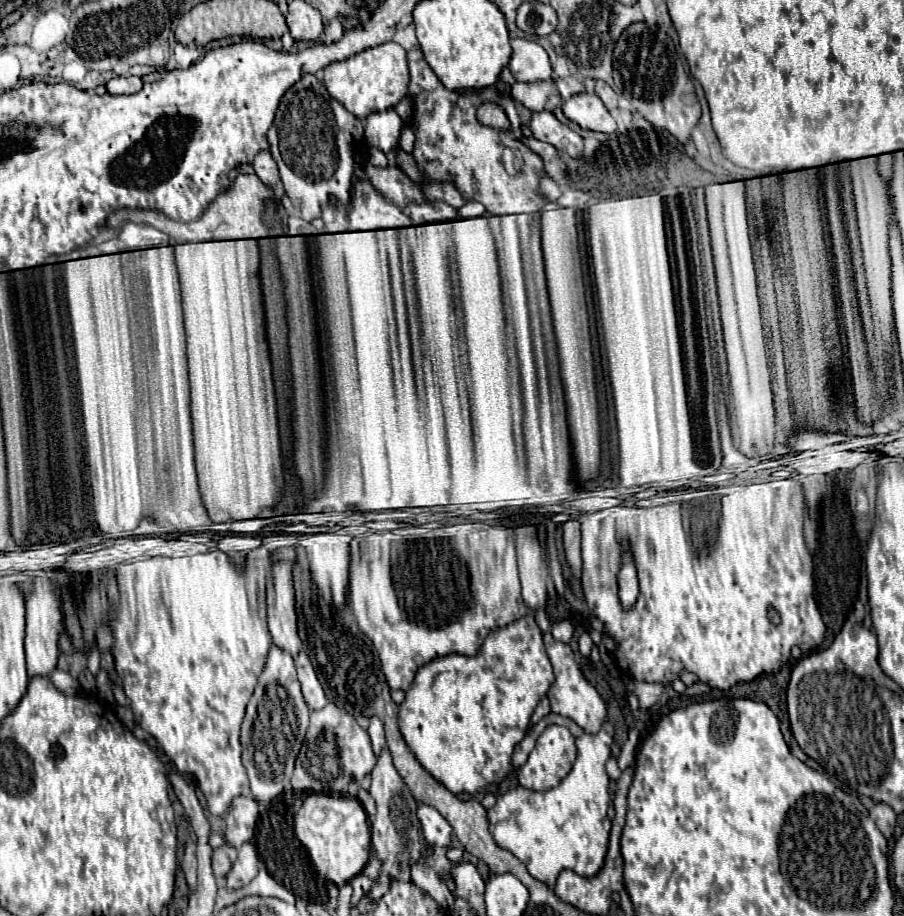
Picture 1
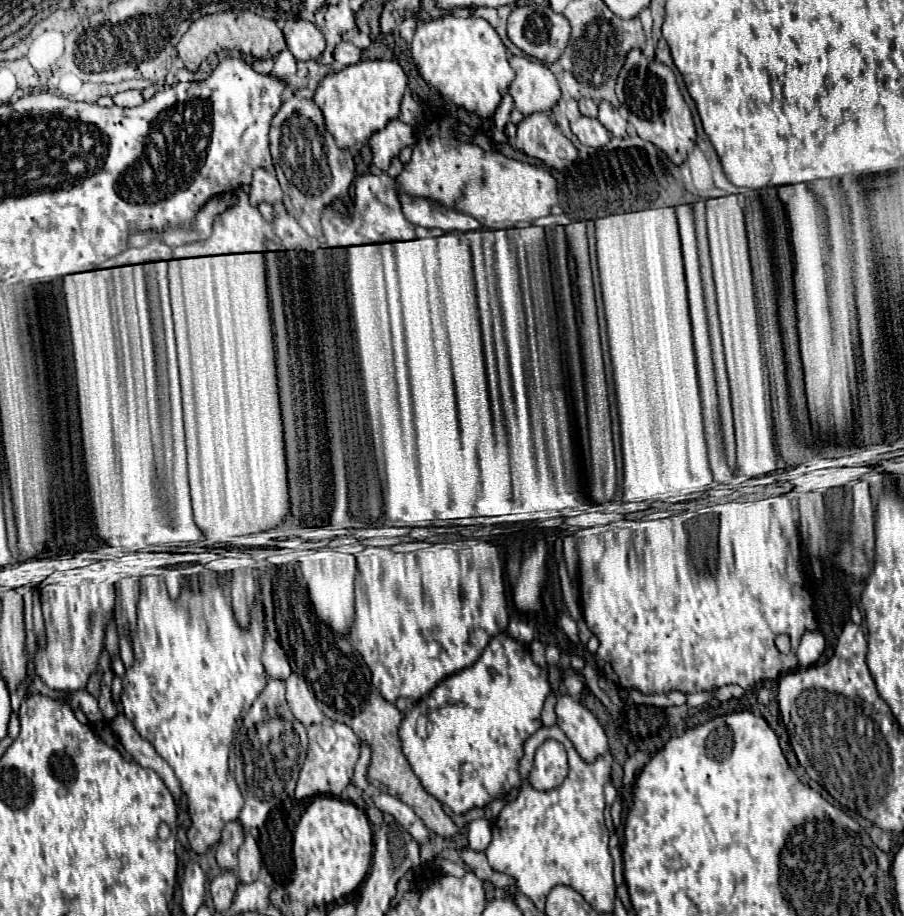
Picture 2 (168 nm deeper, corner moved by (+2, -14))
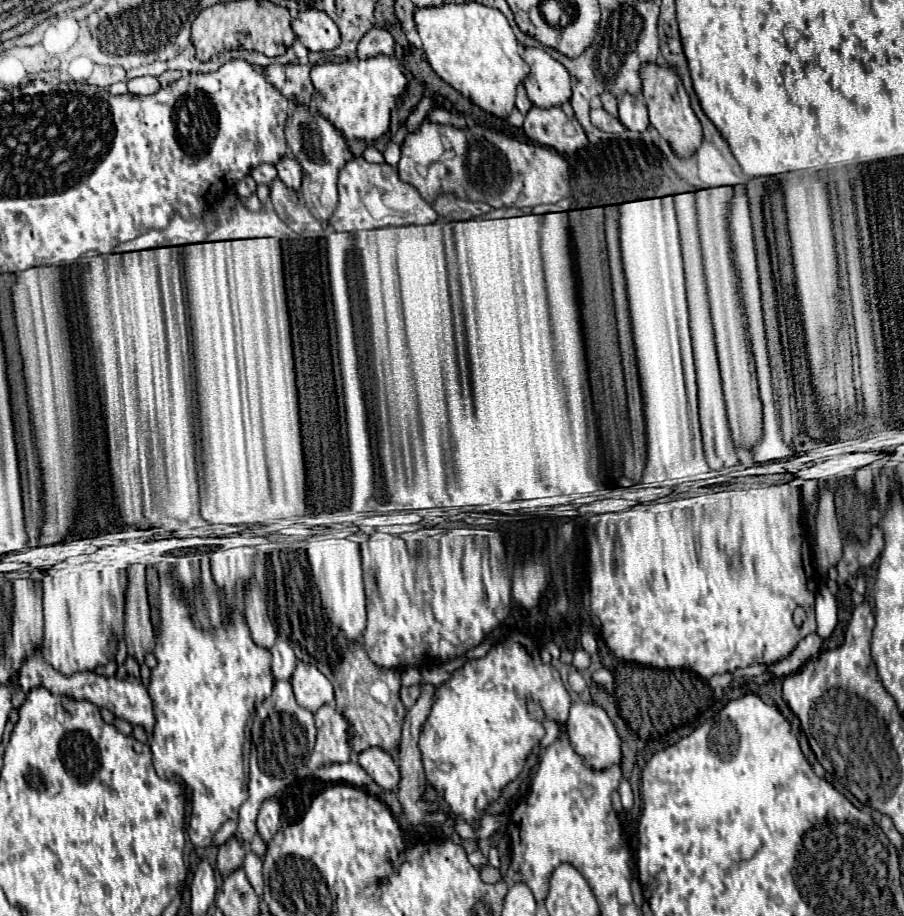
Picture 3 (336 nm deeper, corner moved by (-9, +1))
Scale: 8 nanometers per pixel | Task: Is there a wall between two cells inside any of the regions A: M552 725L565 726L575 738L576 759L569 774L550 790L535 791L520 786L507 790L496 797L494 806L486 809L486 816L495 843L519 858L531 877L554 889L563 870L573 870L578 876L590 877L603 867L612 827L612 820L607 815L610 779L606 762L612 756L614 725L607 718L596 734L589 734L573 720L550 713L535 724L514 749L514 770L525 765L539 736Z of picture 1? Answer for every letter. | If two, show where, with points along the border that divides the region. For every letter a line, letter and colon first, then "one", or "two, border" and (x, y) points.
A: one

